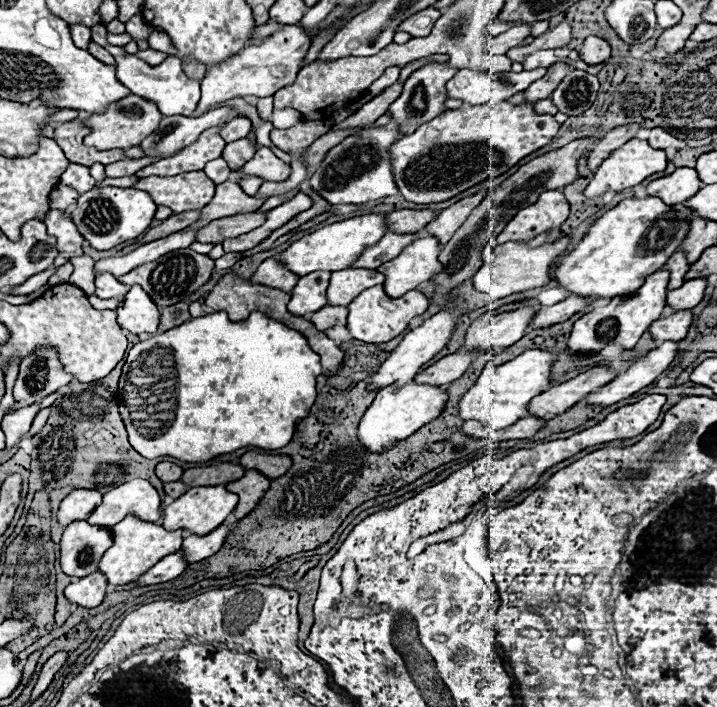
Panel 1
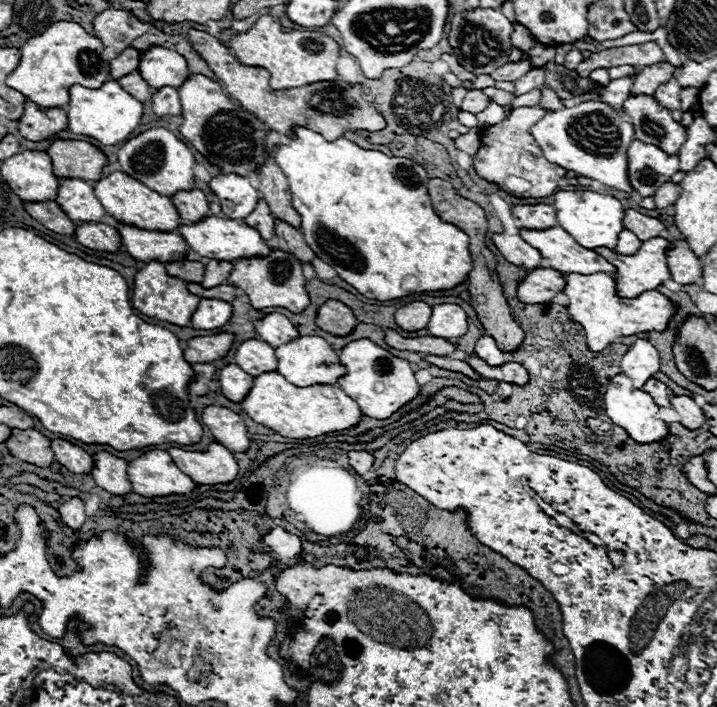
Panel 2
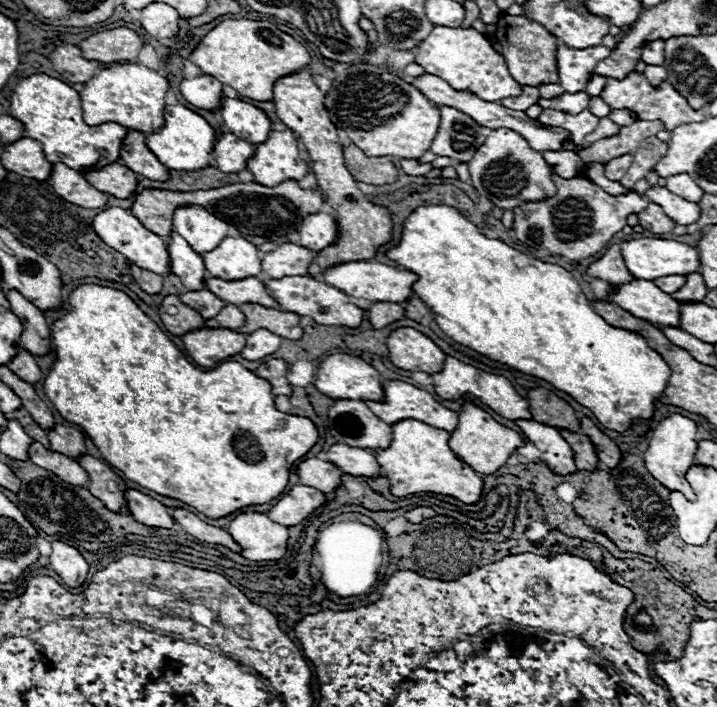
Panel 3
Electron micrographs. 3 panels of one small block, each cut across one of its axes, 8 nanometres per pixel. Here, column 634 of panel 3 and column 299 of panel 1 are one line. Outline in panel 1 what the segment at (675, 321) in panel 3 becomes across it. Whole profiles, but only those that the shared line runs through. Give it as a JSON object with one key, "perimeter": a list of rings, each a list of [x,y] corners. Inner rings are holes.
{"perimeter":[[[312,272],[302,276],[292,290],[292,298],[288,302],[288,310],[294,316],[304,316],[306,312],[316,312],[318,308],[326,306],[326,288],[328,288],[330,272]]]}

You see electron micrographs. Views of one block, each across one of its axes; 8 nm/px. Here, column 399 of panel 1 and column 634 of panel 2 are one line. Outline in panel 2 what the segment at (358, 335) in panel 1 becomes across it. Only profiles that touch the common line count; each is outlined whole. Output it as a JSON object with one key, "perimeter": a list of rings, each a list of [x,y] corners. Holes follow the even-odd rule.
{"perimeter":[[[598,272],[592,276],[566,274],[568,284],[564,294],[570,298],[568,312],[582,324],[586,342],[594,352],[604,350],[608,344],[618,342],[620,336],[634,336],[640,332],[666,332],[668,322],[676,316],[678,306],[664,294],[650,290],[638,298],[620,298],[616,292],[616,280],[610,274]]]}

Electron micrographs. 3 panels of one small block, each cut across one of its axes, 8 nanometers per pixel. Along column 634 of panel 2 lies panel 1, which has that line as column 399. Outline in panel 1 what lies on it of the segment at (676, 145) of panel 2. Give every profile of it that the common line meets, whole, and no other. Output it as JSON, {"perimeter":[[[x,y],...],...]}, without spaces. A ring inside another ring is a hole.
{"perimeter":[[[442,62],[442,64],[426,64],[424,68],[420,68],[420,70],[416,70],[416,72],[410,74],[410,78],[404,82],[402,94],[388,108],[394,126],[400,130],[400,136],[412,134],[420,124],[424,124],[424,120],[428,122],[434,116],[440,116],[444,110],[448,110],[444,106],[444,102],[448,98],[446,96],[446,82],[454,74],[456,74],[456,70],[452,70],[448,66],[448,62]]]}

